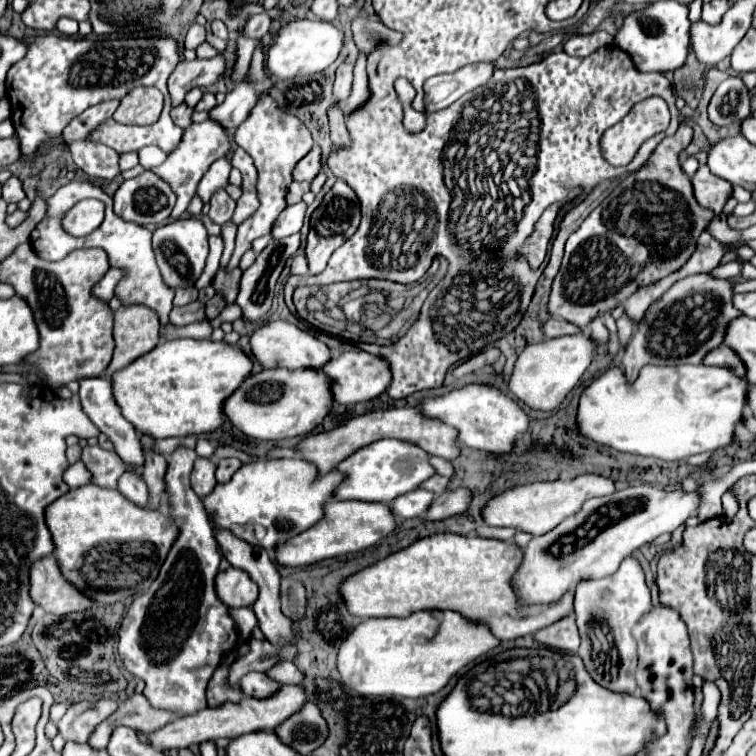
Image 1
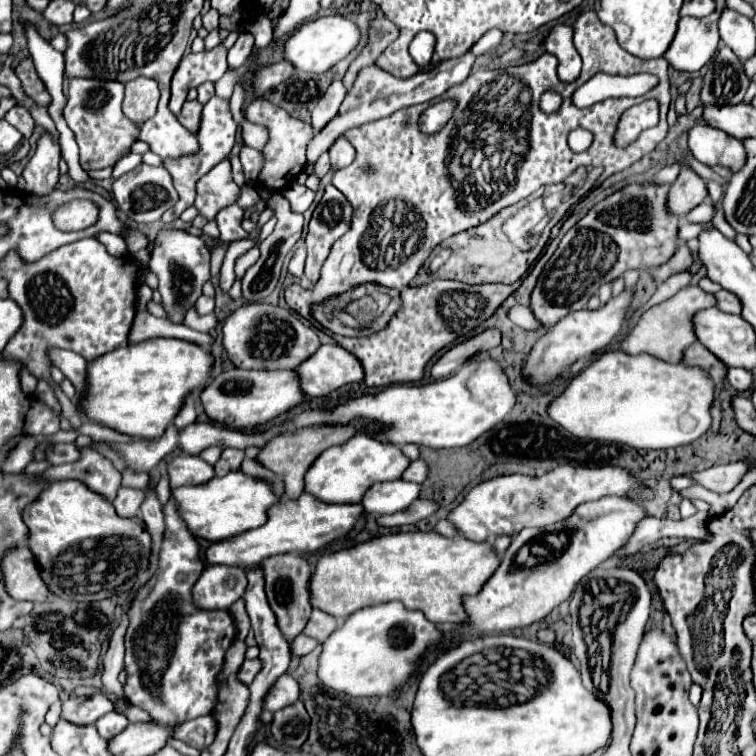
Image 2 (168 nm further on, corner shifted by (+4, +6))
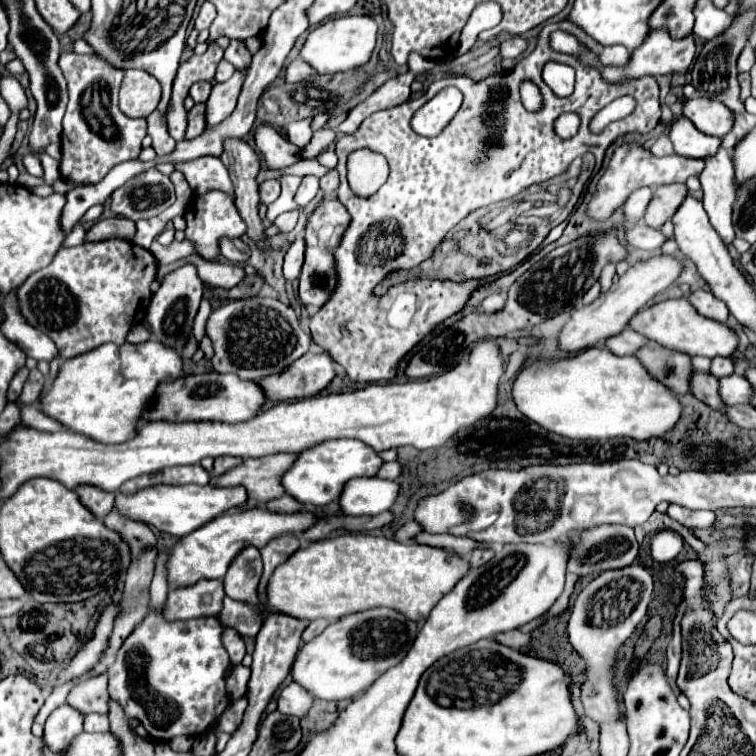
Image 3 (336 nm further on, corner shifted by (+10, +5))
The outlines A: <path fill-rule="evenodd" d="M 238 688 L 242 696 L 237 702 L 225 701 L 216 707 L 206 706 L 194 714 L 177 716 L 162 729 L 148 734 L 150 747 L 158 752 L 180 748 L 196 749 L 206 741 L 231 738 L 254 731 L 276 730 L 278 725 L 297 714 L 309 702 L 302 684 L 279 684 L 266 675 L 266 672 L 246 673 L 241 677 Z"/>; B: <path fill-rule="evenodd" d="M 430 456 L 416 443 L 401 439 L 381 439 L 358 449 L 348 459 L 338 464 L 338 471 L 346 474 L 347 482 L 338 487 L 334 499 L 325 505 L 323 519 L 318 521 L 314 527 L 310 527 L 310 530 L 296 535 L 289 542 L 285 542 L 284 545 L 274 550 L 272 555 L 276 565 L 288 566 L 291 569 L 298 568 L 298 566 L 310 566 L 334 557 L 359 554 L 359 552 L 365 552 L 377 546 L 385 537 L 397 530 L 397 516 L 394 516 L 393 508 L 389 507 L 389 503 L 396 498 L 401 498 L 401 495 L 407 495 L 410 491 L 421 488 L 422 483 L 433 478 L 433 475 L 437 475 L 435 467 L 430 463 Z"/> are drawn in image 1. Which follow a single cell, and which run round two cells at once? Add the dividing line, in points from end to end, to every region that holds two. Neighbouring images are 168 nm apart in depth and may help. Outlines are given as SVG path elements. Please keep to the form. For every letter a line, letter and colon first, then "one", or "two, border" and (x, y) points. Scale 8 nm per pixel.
A: two, border (281, 685), (263, 698), (242, 695)
B: two, border (334, 499), (360, 499), (388, 504)

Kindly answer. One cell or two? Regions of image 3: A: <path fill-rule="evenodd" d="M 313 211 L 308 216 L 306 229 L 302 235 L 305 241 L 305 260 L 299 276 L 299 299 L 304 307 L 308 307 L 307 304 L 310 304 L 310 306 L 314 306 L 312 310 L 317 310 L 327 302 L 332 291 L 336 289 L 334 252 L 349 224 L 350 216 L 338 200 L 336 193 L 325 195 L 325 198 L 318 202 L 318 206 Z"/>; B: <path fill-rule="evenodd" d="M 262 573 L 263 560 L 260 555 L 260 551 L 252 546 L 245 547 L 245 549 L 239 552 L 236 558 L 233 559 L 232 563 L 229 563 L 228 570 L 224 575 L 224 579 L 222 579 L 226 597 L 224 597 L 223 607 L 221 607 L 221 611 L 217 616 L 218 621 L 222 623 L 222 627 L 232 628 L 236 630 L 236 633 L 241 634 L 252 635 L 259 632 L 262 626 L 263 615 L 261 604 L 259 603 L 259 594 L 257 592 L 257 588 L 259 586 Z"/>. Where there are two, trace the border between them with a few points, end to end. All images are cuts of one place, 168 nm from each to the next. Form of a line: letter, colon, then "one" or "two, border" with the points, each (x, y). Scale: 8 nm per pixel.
A: one
B: two, border (226, 597), (229, 596), (237, 601), (243, 601), (252, 608), (260, 608)

